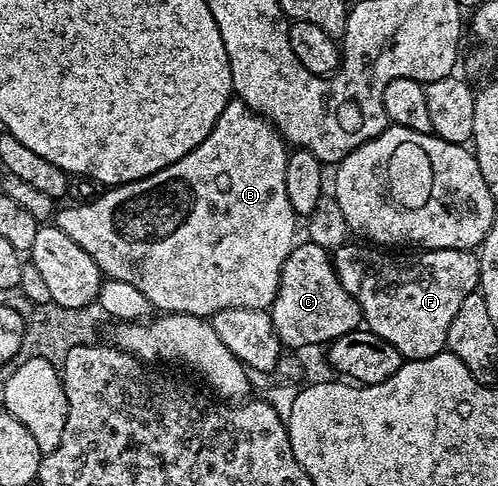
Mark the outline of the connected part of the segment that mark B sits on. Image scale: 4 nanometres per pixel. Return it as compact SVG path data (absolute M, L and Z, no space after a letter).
M232 98L228 106L224 106L224 114L216 118L216 126L212 126L212 134L196 146L180 162L172 162L164 170L160 170L151 176L145 176L142 180L133 180L127 184L116 184L107 187L101 196L89 202L74 202L71 208L59 207L56 212L56 227L64 230L80 250L84 250L92 257L92 262L101 270L103 277L120 282L129 282L148 298L151 309L159 313L179 312L189 316L209 318L220 310L229 308L247 308L248 310L269 309L271 302L276 298L276 290L280 286L280 270L284 270L284 262L288 254L294 249L296 237L294 237L294 220L296 213L292 202L288 202L288 186L284 186L284 170L288 159L288 148L278 131L274 129L270 121L259 116L244 101Z

